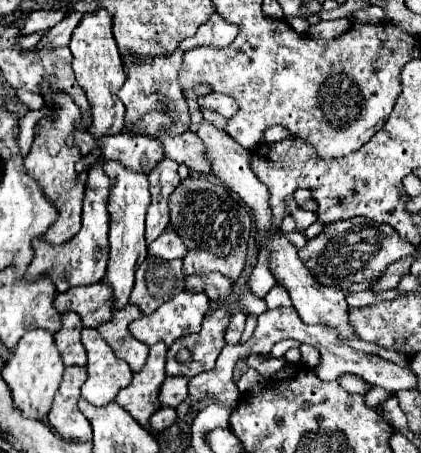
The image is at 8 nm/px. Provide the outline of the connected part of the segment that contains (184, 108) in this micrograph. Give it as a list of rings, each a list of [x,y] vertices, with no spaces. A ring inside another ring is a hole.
[[[176,49],[174,53],[164,55],[164,57],[154,57],[154,59],[148,59],[148,57],[146,59],[136,59],[136,57],[132,57],[132,63],[126,61],[128,79],[120,87],[118,97],[126,105],[126,125],[128,127],[134,127],[146,113],[160,111],[160,113],[164,113],[172,119],[172,125],[164,129],[166,133],[180,135],[180,133],[188,131],[188,125],[190,125],[188,105],[186,105],[186,99],[184,99],[184,95],[180,93],[180,87],[178,87],[178,69],[180,69],[180,65],[182,65],[182,51],[180,49]],[[170,105],[172,105],[172,113],[168,113]]]

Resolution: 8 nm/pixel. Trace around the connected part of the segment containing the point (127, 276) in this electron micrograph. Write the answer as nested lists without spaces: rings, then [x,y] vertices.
[[[108,160],[103,165],[105,173],[110,178],[110,199],[108,199],[108,213],[110,213],[110,259],[108,269],[104,275],[104,283],[112,285],[114,295],[114,309],[122,309],[128,305],[132,287],[134,287],[134,273],[138,265],[146,259],[146,241],[144,241],[144,217],[150,205],[150,191],[148,191],[148,177],[142,173],[132,173],[121,167],[118,161]]]

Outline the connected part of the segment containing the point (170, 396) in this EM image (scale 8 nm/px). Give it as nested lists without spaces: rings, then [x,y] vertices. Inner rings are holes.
[[[176,375],[176,377],[166,377],[162,391],[160,391],[160,403],[162,407],[178,407],[184,399],[188,397],[188,377]]]

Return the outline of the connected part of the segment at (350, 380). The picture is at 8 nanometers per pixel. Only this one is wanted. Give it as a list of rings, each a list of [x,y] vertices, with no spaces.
[[[346,373],[346,375],[340,375],[338,377],[338,383],[340,383],[340,387],[346,391],[346,393],[352,393],[352,395],[366,395],[370,389],[372,389],[372,385],[368,385],[362,377],[358,377],[358,375],[350,375],[350,373]]]

